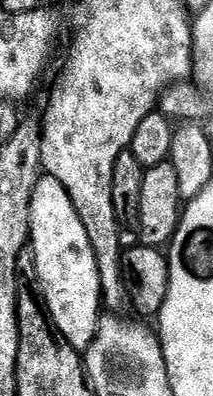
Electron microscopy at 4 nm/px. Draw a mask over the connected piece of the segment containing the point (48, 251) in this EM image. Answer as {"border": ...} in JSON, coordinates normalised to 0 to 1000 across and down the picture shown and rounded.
{"border":[[[225,444],[183,452],[150,490],[141,561],[136,621],[155,641],[164,631],[164,699],[178,720],[202,720],[192,760],[258,831],[333,876],[399,889],[427,876],[474,811],[460,672],[418,586],[380,561],[324,485],[268,452]]]}

